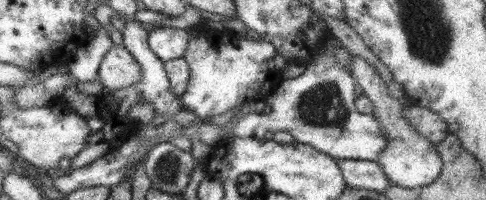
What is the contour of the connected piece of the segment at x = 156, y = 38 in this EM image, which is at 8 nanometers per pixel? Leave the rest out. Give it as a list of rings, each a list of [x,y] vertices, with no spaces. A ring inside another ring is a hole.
[[[165,26],[150,29],[147,38],[150,50],[164,62],[170,59],[183,58],[188,41],[188,29]]]

